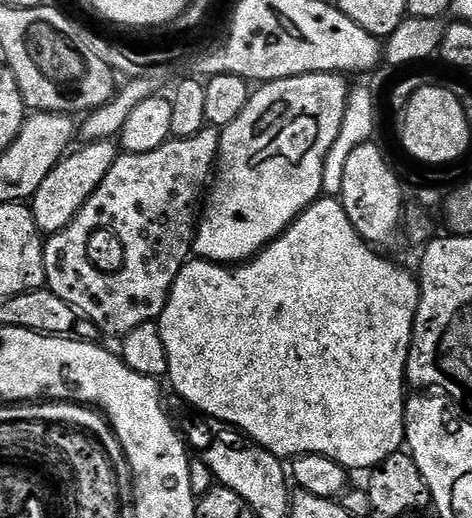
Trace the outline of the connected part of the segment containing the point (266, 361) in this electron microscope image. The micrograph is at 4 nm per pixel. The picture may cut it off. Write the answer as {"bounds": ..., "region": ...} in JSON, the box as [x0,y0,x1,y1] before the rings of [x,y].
{"bounds":[159,198,420,470],"region":[[[321,198],[315,204],[311,204],[307,210],[296,219],[286,231],[281,234],[278,239],[266,245],[261,252],[257,252],[251,260],[241,263],[239,266],[232,267],[226,264],[214,264],[211,260],[201,260],[199,258],[189,259],[188,263],[182,266],[182,270],[174,278],[174,286],[168,295],[168,305],[162,310],[159,318],[160,333],[162,334],[162,342],[166,346],[166,358],[168,359],[167,383],[172,383],[172,388],[185,400],[188,404],[193,404],[197,413],[212,417],[213,420],[221,420],[244,433],[248,439],[253,440],[256,444],[261,444],[267,452],[281,458],[295,458],[297,456],[325,456],[342,465],[345,470],[353,470],[352,468],[364,468],[363,470],[371,470],[377,468],[386,458],[390,458],[396,452],[401,451],[405,447],[404,442],[404,401],[406,399],[406,373],[408,370],[408,351],[412,345],[412,331],[414,330],[414,322],[416,321],[416,311],[418,310],[418,302],[420,301],[420,282],[415,275],[412,276],[404,268],[399,268],[392,260],[387,260],[384,256],[379,256],[377,249],[373,245],[365,242],[358,234],[358,230],[354,230],[354,226],[350,222],[350,218],[346,214],[343,204],[336,198]]]}

